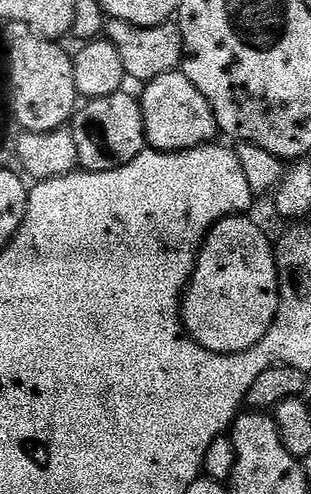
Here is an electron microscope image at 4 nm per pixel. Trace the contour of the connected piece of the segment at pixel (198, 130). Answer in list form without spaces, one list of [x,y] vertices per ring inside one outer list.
[[[183,70],[158,74],[158,78],[147,81],[143,88],[144,93],[139,93],[138,99],[144,123],[144,139],[151,151],[181,152],[211,144],[217,139],[214,110],[202,90],[198,90],[198,86],[186,78]]]

